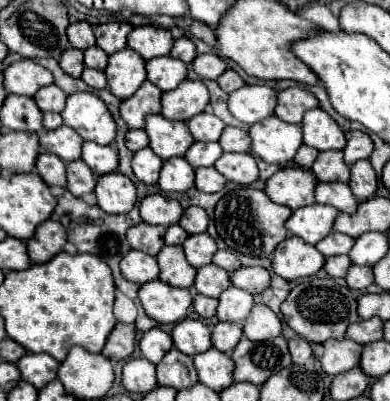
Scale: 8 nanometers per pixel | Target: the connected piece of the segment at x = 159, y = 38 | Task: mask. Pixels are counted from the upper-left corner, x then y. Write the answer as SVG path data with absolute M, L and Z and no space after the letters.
M147 24L147 26L137 26L135 30L129 32L127 46L139 52L145 60L151 60L157 56L167 56L173 46L173 38L169 30Z

